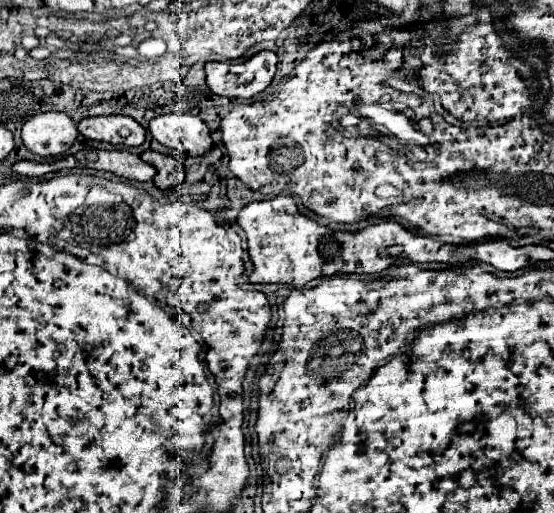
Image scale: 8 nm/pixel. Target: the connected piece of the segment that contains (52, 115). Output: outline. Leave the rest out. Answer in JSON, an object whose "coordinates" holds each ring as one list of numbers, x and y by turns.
{"coordinates":[[46,111,30,117,22,127,22,143,36,155,62,155,76,141,76,123,60,111]]}

